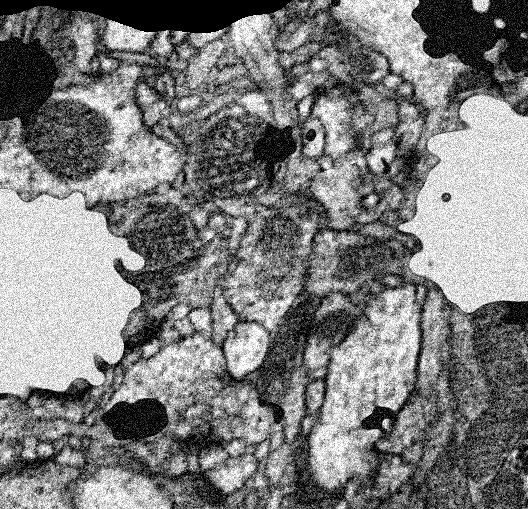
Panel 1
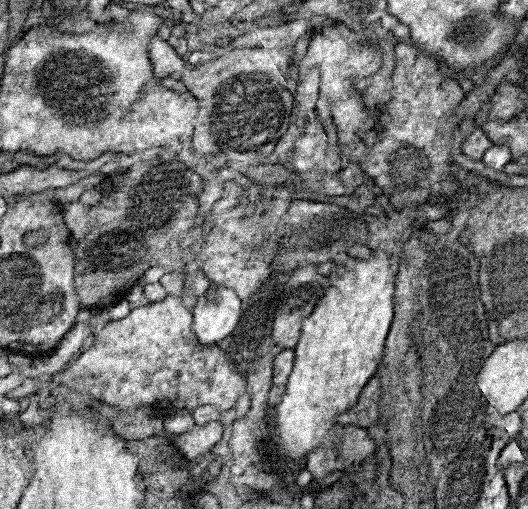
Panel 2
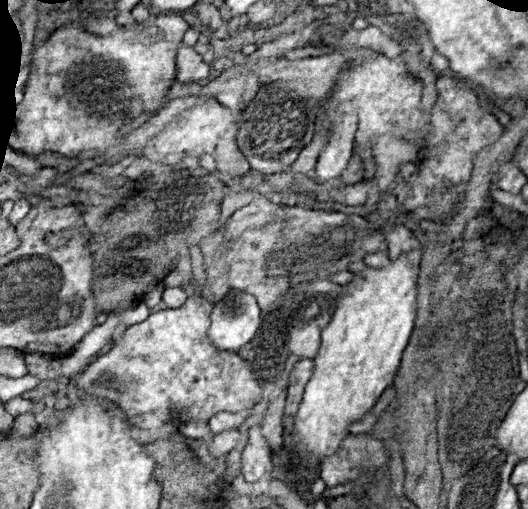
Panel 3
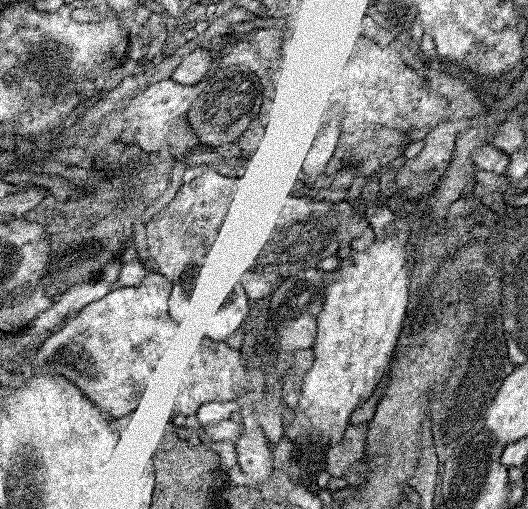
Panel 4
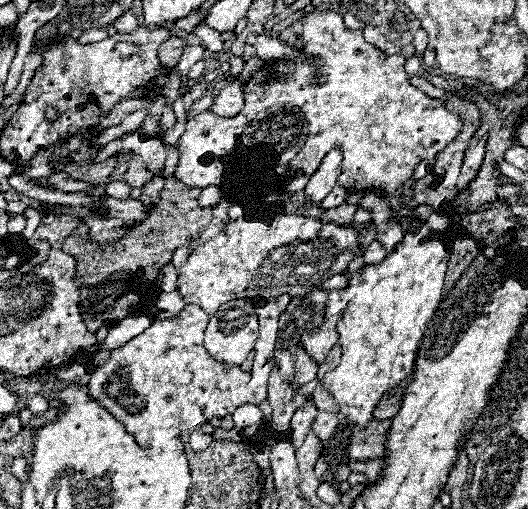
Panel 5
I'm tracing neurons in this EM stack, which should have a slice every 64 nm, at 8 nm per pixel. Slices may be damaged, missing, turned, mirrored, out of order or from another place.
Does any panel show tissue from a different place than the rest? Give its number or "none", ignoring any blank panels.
none

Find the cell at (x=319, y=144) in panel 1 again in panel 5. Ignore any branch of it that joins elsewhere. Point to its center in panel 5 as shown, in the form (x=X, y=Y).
(x=320, y=184)

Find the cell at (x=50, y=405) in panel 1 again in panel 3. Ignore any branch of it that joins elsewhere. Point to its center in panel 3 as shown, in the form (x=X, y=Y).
(x=8, y=364)

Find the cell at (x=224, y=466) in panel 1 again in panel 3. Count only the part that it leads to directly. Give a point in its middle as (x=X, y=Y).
(x=223, y=442)

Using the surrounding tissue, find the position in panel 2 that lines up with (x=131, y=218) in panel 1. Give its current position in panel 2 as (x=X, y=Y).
(x=137, y=170)

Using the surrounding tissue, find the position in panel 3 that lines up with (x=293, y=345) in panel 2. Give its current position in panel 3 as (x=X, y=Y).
(x=311, y=354)

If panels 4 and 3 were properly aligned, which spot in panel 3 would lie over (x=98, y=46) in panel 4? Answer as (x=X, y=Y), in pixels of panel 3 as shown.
(x=147, y=68)

